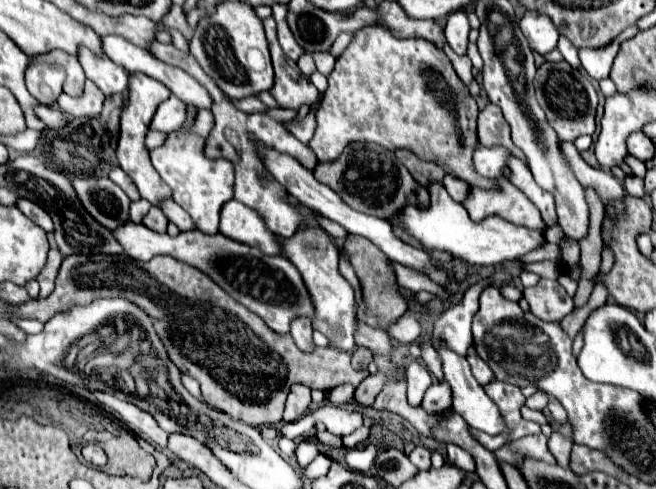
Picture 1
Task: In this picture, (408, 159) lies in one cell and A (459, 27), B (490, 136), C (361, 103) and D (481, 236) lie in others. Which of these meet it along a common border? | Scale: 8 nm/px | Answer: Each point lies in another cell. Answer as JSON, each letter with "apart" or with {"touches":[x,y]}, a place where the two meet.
{"A":"apart","B":"apart","C":{"touches":[422,159]},"D":{"touches":[437,182]}}

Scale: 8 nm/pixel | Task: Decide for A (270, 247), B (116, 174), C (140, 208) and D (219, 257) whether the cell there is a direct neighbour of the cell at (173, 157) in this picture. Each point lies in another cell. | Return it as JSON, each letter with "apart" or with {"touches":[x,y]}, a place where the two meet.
{"A":{"touches":[219,214]},"B":"apart","C":"apart","D":{"touches":[205,232]}}

